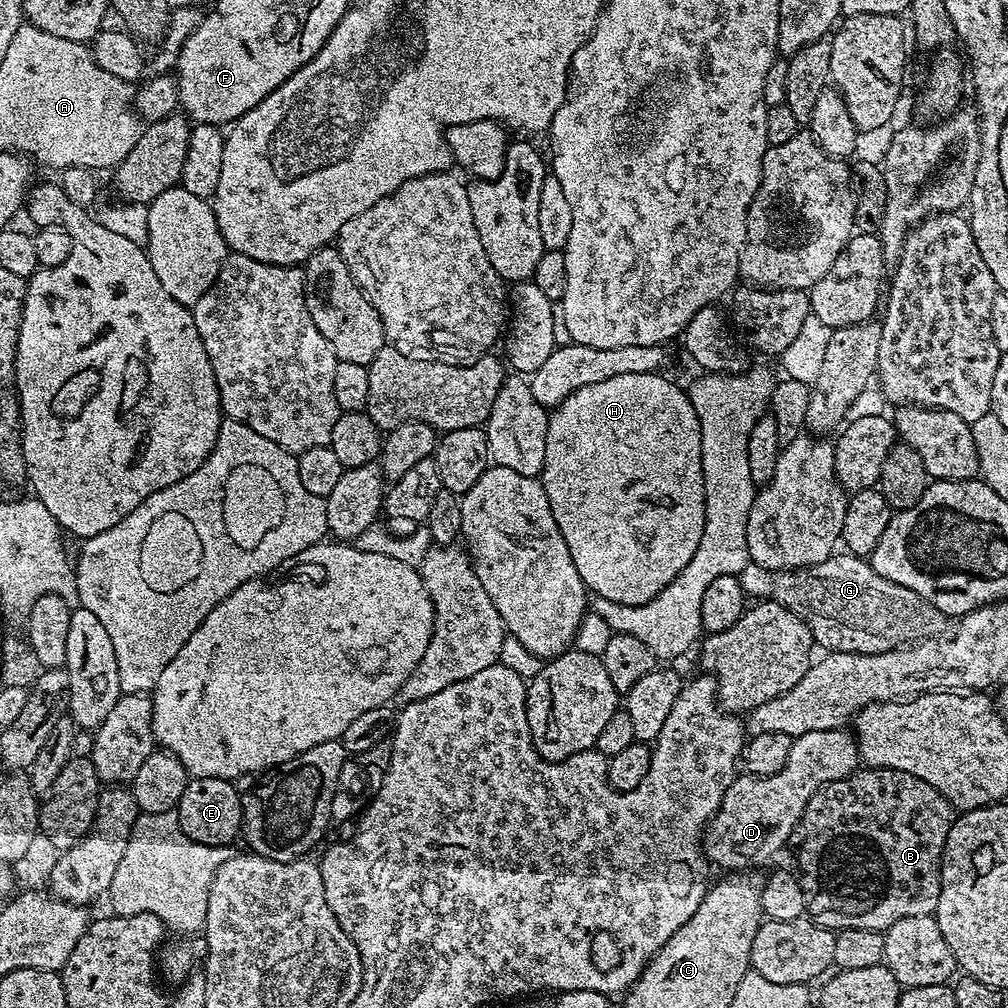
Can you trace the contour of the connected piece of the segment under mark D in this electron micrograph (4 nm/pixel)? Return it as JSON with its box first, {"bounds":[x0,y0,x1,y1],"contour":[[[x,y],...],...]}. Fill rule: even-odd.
{"bounds":[702,728,861,874],"contour":[[[831,728],[814,730],[793,739],[786,766],[778,774],[755,777],[737,775],[736,781],[726,790],[722,806],[713,814],[702,837],[704,859],[709,865],[728,868],[729,873],[744,874],[764,864],[783,844],[792,838],[792,830],[800,820],[806,802],[818,794],[822,786],[851,776],[861,767],[860,752],[851,731]]]}

